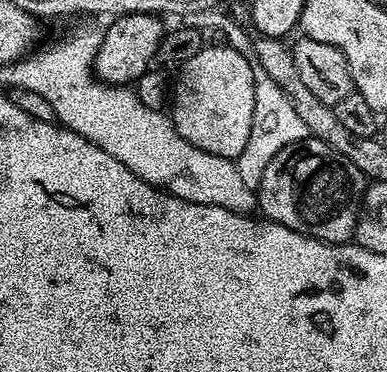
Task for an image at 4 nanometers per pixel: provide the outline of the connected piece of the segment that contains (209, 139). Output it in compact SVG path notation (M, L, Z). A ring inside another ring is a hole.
M225 43L207 44L196 55L192 55L192 59L188 59L180 67L179 73L182 74L178 77L178 86L175 89L173 86L172 89L174 132L184 135L184 139L200 147L200 151L237 159L244 151L244 147L248 147L248 135L252 135L252 111L256 107L254 71L255 66L251 58L240 55L240 51L230 48Z

